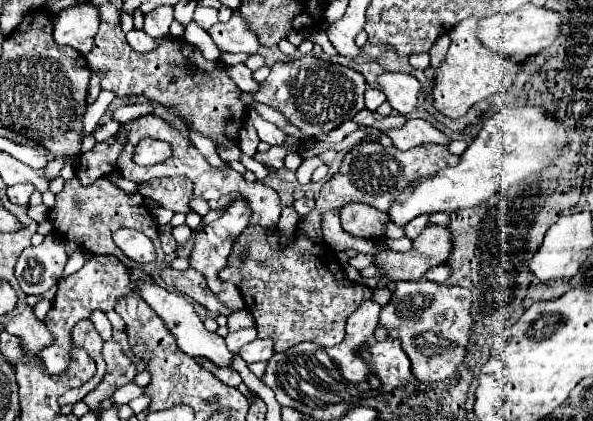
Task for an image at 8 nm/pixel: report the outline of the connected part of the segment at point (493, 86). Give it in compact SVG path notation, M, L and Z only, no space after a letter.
M470 17L460 21L450 31L450 49L434 77L434 109L446 115L448 119L460 119L474 103L494 95L500 89L508 89L514 83L520 69L520 63L514 61L494 61L494 53L488 53L488 49L484 49L480 41L476 41L476 25L478 19Z

